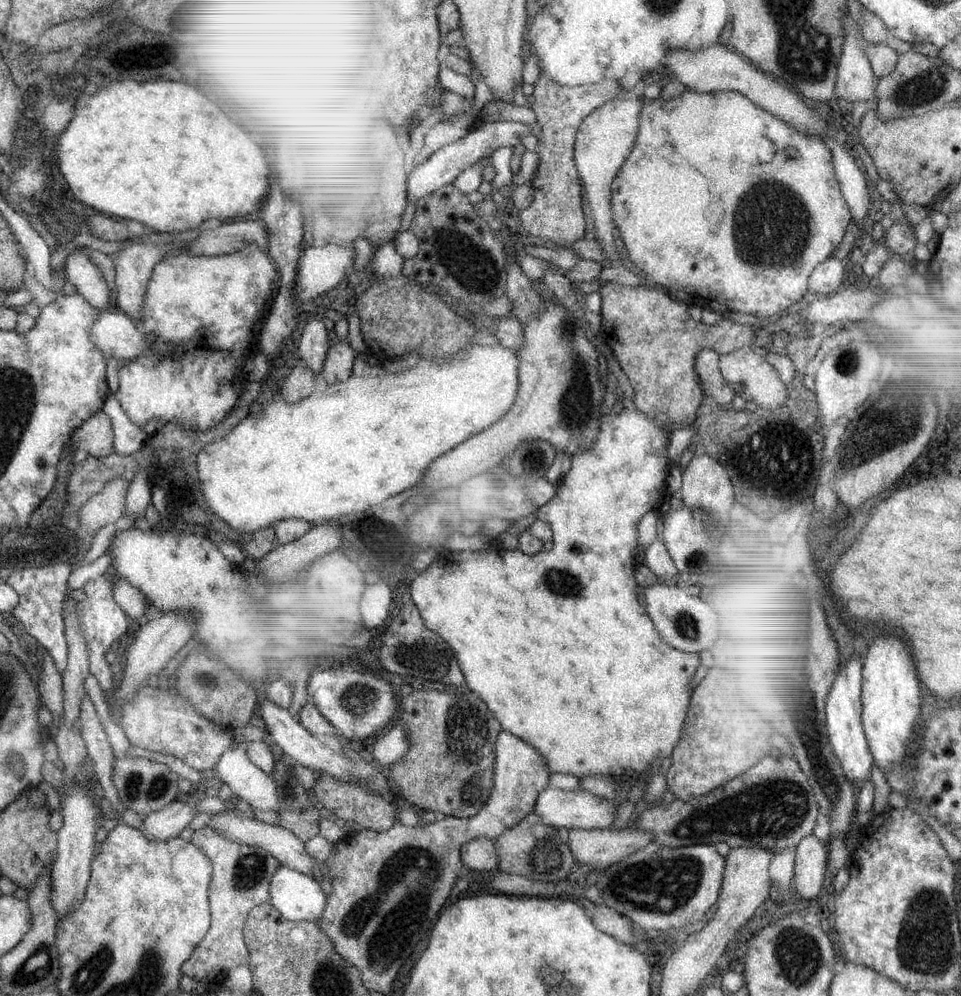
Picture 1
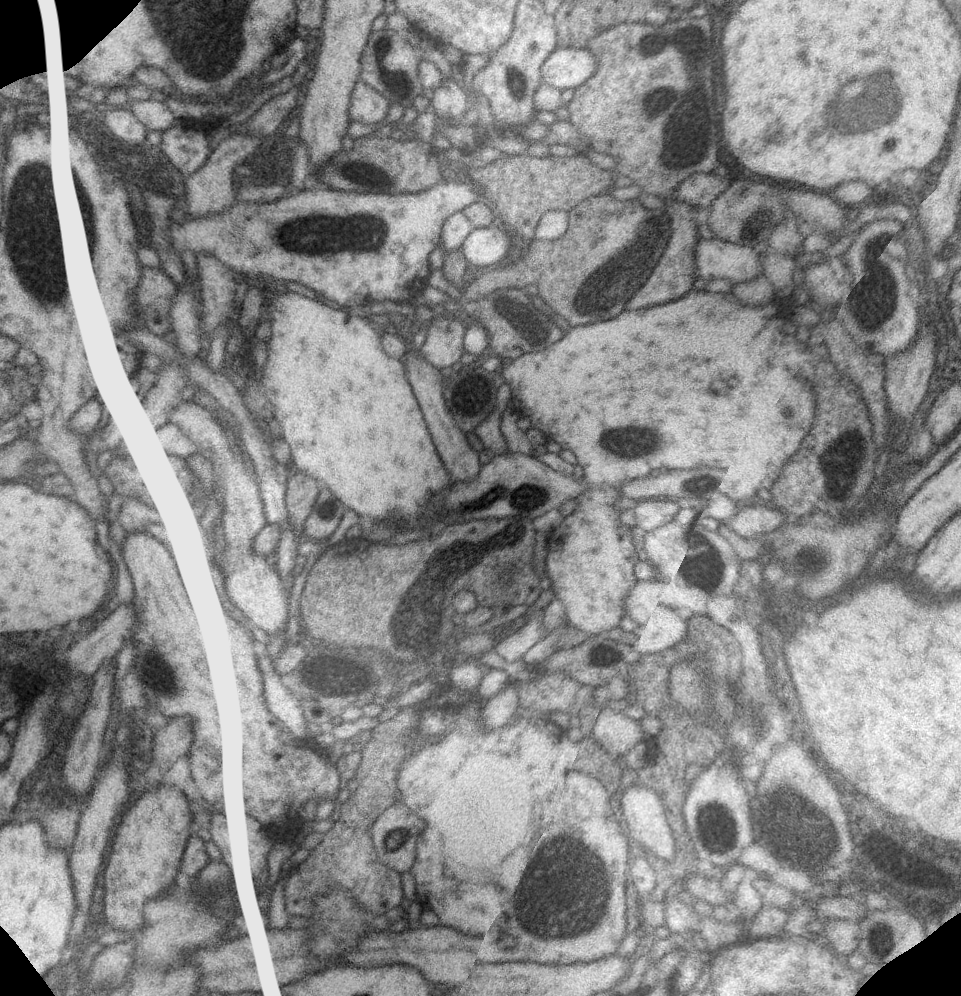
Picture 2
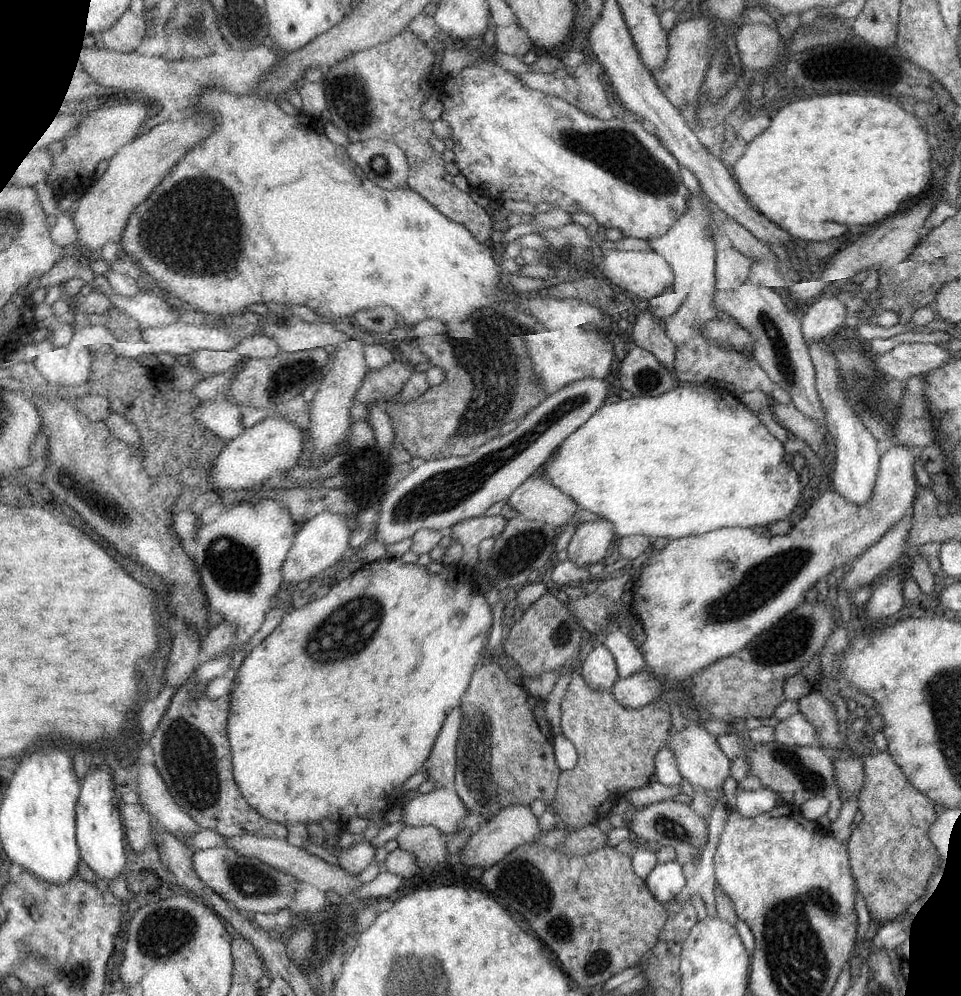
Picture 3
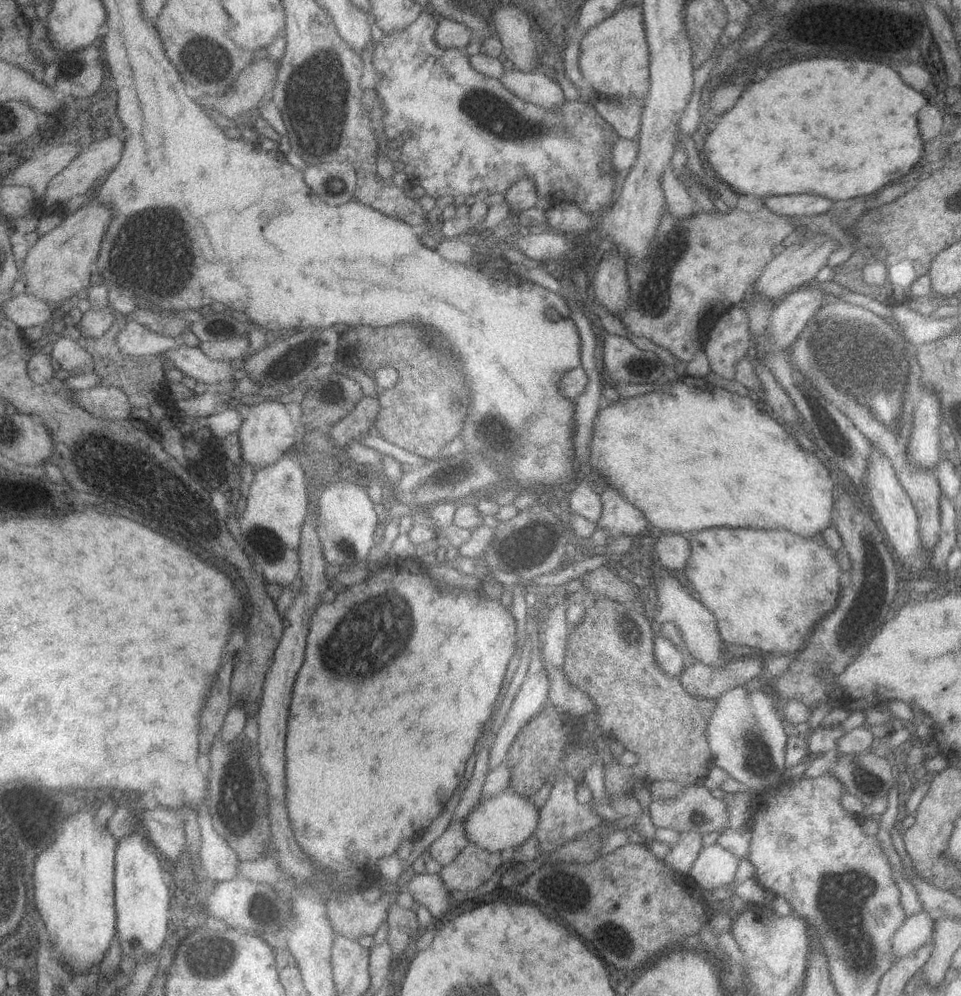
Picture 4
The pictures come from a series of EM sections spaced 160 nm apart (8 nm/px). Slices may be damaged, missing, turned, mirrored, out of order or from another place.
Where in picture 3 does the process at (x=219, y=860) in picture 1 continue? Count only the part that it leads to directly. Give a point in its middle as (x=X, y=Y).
(x=672, y=822)

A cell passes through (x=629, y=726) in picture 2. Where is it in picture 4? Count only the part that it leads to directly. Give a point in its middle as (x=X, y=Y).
(x=234, y=350)

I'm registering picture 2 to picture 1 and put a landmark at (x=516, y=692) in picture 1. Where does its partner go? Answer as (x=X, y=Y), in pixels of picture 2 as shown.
(x=621, y=348)

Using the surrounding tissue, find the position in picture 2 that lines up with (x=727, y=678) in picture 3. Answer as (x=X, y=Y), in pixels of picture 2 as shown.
(x=391, y=171)

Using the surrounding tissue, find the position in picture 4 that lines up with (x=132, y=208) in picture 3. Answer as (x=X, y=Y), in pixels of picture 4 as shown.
(x=97, y=241)

